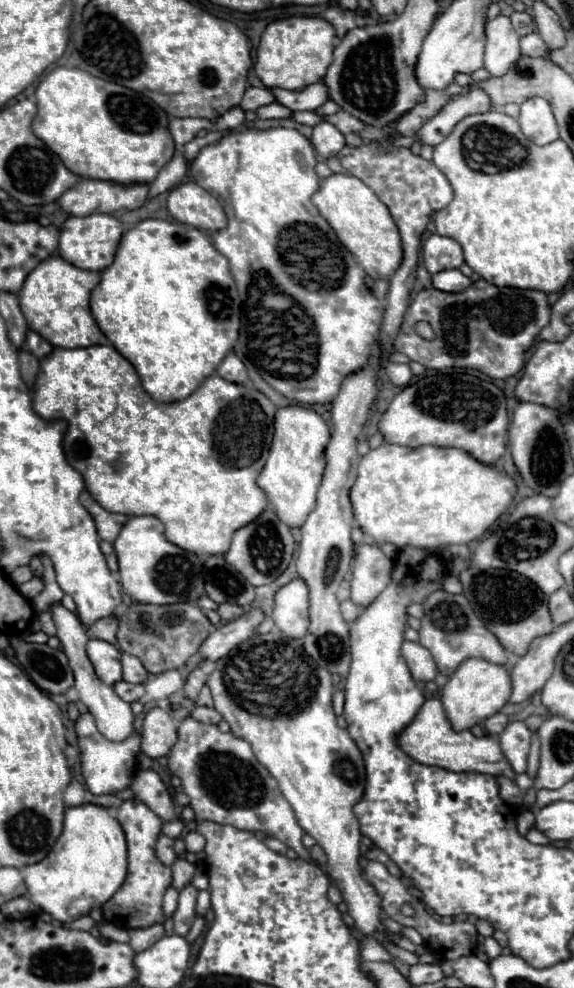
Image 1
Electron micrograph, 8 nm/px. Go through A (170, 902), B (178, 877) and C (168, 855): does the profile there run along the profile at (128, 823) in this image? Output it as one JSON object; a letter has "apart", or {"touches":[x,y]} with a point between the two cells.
{"A":{"touches":[162,903]},"B":{"touches":[171,875]},"C":{"touches":[157,855]}}

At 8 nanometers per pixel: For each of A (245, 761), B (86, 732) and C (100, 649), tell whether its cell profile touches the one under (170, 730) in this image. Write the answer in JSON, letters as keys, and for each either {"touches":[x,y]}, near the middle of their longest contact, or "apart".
{"A":{"touches":[175,742]},"B":{"touches":[141,740]},"C":"apart"}

